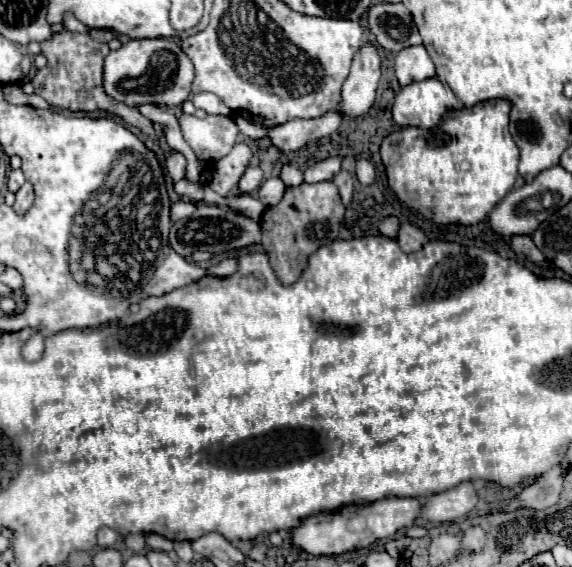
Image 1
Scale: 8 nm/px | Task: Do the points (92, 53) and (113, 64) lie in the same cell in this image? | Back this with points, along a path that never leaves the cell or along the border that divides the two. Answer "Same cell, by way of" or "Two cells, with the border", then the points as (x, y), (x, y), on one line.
Two cells, with the border (111, 51), (103, 61), (103, 91), (115, 103), (122, 103), (126, 104), (126, 106), (137, 108)

